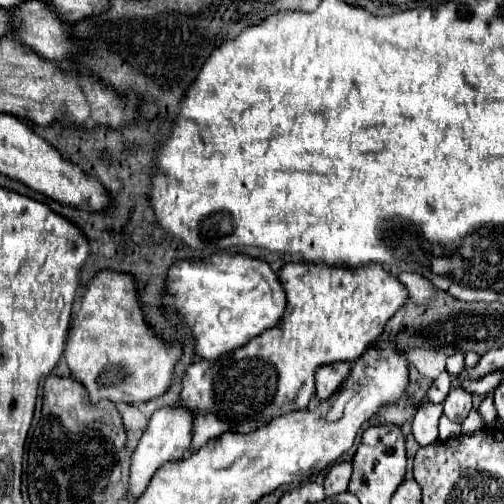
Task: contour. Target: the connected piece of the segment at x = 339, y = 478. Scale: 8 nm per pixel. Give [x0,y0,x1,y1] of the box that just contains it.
[324,462,352,496]

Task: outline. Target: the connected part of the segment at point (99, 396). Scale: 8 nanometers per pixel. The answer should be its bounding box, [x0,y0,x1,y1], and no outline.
[64,270,182,404]

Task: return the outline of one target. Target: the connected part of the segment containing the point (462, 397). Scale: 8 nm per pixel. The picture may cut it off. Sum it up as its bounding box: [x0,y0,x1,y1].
[444,386,472,424]

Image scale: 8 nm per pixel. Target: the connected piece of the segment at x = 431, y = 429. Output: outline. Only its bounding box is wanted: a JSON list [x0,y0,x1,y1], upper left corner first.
[412,404,442,446]

